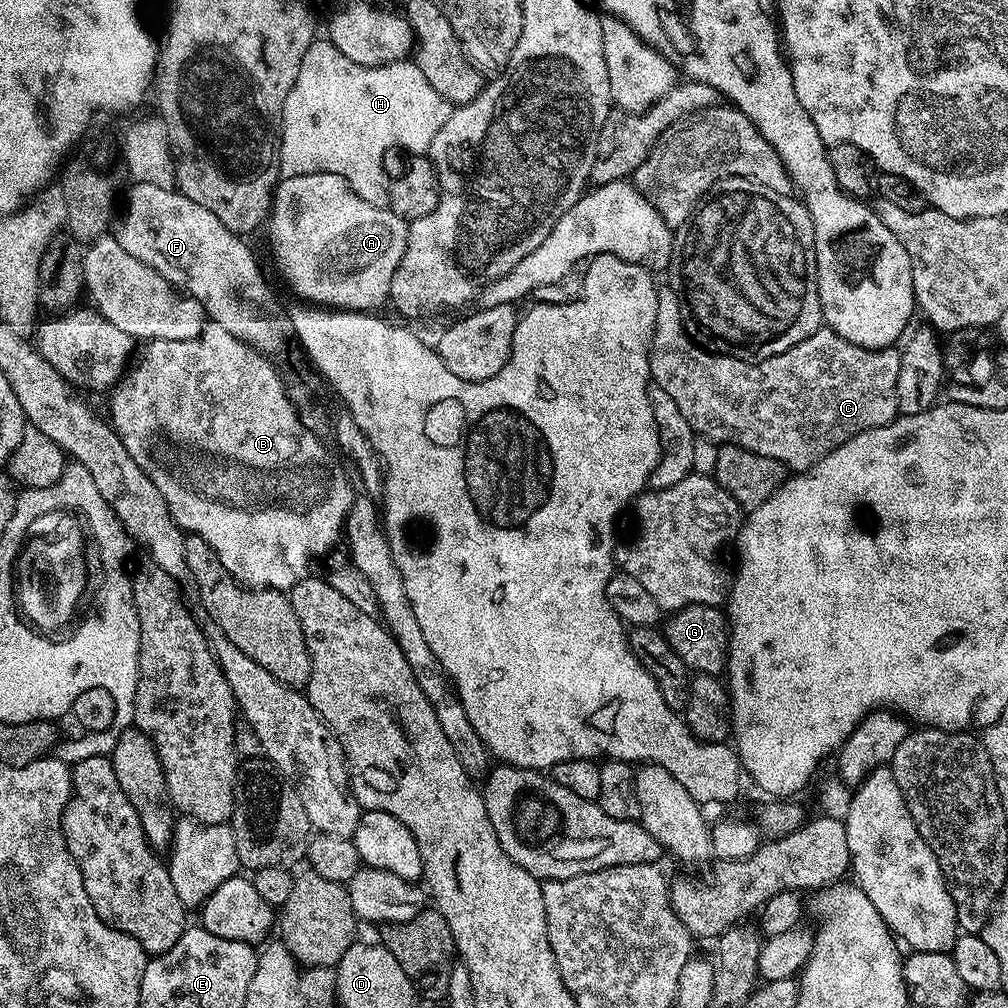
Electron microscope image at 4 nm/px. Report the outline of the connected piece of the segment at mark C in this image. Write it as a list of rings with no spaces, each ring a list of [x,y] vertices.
[[[661,287],[656,297],[658,314],[652,331],[652,347],[648,349],[651,379],[655,387],[674,398],[674,406],[682,410],[682,418],[686,418],[693,433],[717,445],[742,446],[754,454],[782,462],[785,469],[793,473],[805,472],[850,437],[886,426],[898,415],[896,391],[900,354],[895,347],[854,346],[854,342],[846,342],[846,338],[831,328],[821,326],[817,332],[810,334],[810,338],[798,342],[798,346],[790,346],[790,350],[782,354],[755,362],[739,360],[716,350],[707,352],[684,333],[685,313],[677,289],[675,292],[672,288]]]

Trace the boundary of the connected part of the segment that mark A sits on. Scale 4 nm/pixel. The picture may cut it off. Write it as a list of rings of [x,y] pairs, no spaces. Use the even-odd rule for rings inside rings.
[[[315,172],[306,175],[285,175],[273,189],[272,208],[266,224],[270,246],[276,258],[276,264],[284,276],[285,282],[298,296],[305,298],[305,303],[319,307],[343,308],[349,312],[367,312],[380,310],[383,304],[387,305],[390,300],[390,282],[394,282],[394,270],[398,270],[398,262],[402,262],[402,254],[406,254],[406,242],[408,241],[409,221],[394,214],[392,209],[380,204],[371,204],[362,198],[358,198],[356,188],[346,182],[341,175],[329,172]]]

